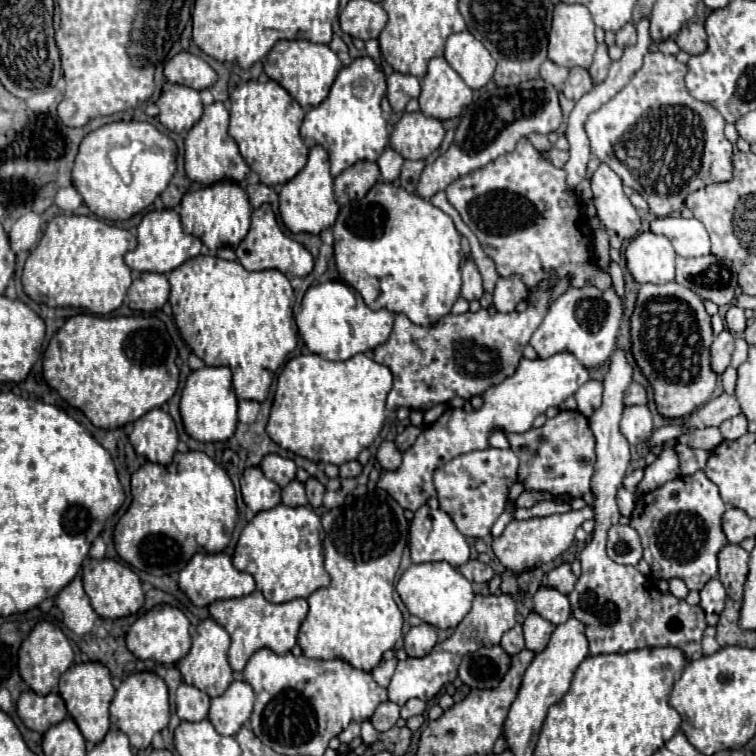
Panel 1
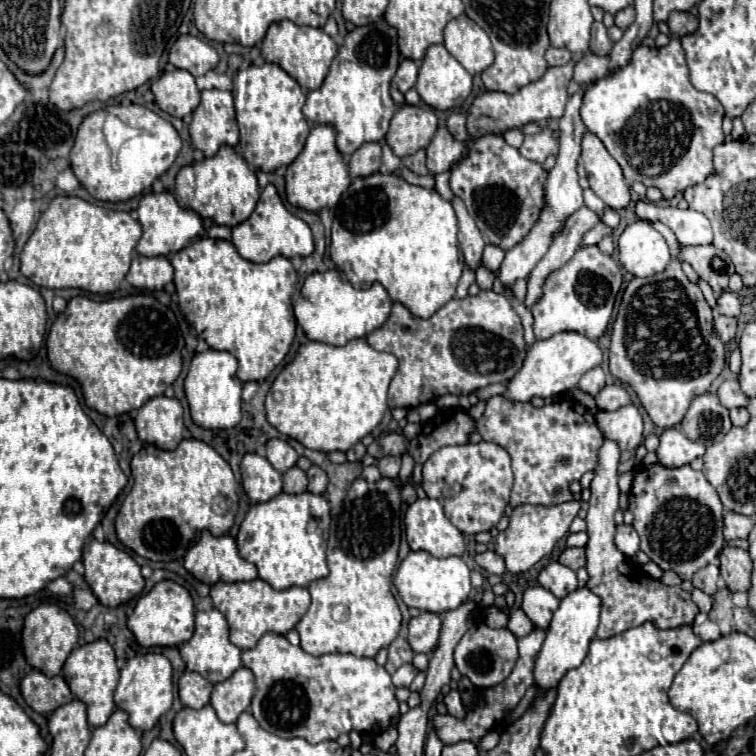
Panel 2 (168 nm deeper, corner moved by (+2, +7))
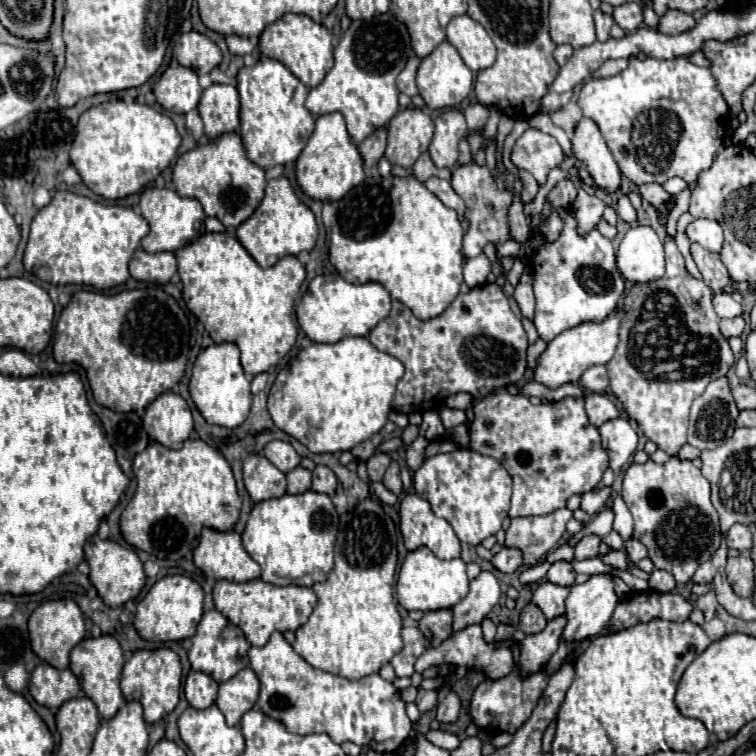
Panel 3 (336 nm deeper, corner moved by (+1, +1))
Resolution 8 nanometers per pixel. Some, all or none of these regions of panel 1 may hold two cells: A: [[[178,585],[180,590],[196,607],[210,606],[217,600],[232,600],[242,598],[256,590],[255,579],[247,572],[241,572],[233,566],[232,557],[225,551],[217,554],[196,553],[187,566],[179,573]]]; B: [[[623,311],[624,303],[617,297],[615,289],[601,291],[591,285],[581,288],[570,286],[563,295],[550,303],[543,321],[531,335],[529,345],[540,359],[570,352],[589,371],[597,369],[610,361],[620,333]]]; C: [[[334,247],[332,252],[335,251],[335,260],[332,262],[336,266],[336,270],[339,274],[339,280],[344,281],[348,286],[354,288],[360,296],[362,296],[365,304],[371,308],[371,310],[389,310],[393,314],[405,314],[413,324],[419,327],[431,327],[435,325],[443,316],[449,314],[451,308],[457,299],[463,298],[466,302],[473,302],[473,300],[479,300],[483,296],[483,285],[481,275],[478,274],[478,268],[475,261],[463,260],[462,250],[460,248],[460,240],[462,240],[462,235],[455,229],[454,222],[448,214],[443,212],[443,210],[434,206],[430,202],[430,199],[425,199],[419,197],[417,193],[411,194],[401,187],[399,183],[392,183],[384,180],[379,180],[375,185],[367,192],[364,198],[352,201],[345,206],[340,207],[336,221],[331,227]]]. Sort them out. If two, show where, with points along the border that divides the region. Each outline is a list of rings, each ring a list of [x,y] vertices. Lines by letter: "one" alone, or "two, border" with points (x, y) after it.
A: one
B: one
C: two, border (463, 260), (461, 265), (460, 296)

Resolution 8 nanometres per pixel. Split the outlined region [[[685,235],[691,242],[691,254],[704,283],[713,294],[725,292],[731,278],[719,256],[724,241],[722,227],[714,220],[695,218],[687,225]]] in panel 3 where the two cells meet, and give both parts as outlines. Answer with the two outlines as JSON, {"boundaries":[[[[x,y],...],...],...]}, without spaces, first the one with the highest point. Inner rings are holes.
{"boundaries":[[[[695,218],[687,225],[685,235],[711,253],[719,254],[724,241],[723,229],[714,220]]],[[[691,242],[691,254],[704,283],[712,289],[713,294],[725,292],[731,278],[728,269],[720,260],[719,254],[711,253],[694,242]]]]}

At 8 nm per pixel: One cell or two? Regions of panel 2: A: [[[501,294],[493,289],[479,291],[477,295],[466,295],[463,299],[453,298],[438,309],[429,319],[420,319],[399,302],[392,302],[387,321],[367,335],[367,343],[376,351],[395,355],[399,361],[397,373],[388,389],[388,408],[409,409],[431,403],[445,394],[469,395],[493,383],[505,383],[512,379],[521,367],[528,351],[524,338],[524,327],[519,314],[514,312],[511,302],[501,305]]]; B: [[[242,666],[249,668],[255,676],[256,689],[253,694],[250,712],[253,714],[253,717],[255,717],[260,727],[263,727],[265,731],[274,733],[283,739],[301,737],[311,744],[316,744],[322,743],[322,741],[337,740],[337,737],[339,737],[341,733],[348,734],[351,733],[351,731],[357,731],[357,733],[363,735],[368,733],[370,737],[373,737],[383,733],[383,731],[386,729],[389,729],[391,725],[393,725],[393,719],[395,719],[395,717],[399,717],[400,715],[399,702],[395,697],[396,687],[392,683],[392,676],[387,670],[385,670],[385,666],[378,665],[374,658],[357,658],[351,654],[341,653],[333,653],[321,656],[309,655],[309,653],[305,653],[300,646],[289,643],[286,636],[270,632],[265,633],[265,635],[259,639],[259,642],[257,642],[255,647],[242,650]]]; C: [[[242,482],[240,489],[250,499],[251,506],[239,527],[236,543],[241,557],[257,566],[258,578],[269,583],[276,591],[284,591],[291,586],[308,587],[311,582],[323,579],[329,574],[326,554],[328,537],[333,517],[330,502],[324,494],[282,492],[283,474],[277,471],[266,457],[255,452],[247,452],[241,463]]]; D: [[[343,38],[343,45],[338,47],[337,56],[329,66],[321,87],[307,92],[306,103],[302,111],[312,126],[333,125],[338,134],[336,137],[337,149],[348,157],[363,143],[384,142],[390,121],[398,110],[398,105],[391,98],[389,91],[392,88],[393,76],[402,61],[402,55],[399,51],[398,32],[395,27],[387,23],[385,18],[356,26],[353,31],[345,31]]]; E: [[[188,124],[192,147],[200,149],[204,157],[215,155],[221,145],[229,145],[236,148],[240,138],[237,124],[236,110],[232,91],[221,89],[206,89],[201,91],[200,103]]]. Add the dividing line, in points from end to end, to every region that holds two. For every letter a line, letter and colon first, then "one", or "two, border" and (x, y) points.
A: one
B: one
C: two, border (282, 492), (279, 492), (269, 500), (251, 503)
D: one
E: one

